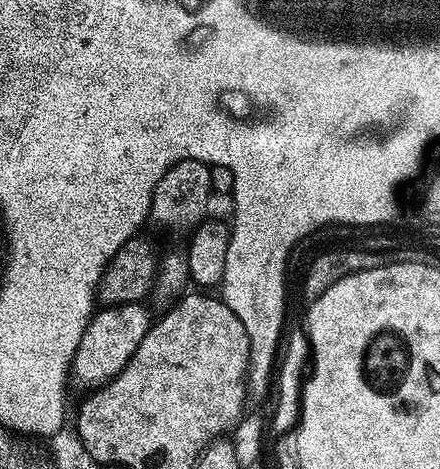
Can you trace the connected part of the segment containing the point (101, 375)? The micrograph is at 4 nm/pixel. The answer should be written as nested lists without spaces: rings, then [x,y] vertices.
[[[141,302],[115,303],[103,306],[103,311],[102,308],[95,310],[72,364],[75,376],[79,375],[89,385],[101,385],[115,379],[125,369],[140,341],[144,341],[144,333],[148,333],[152,322],[152,316],[142,306]]]

